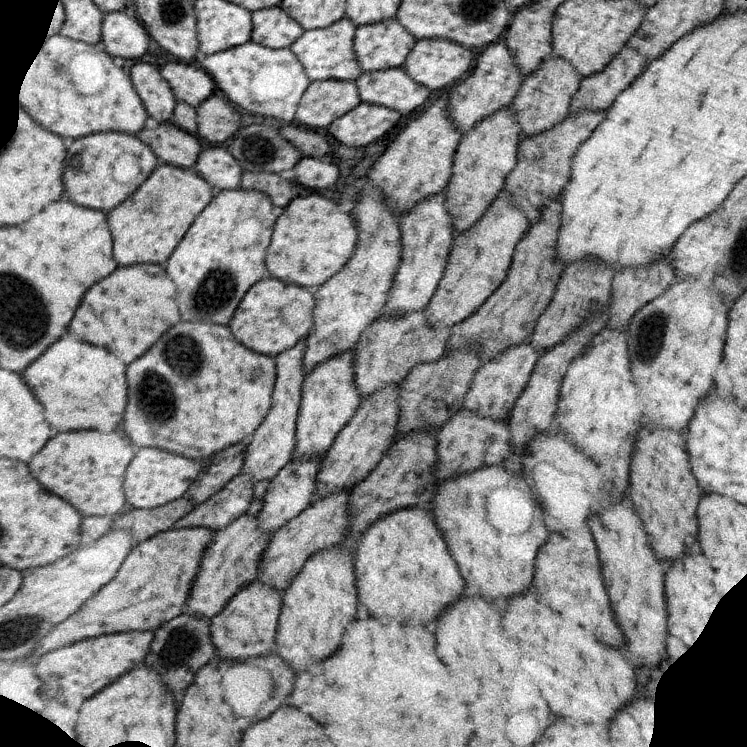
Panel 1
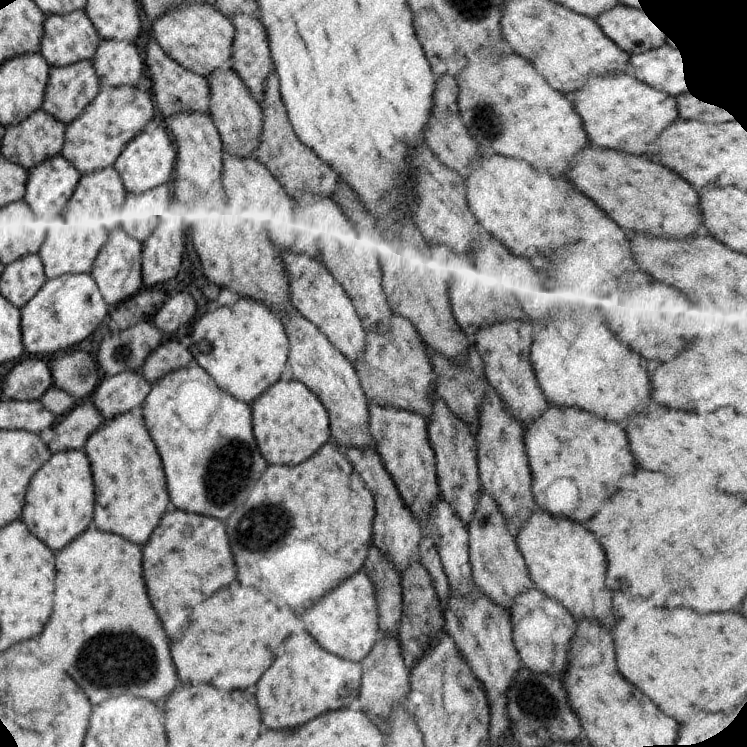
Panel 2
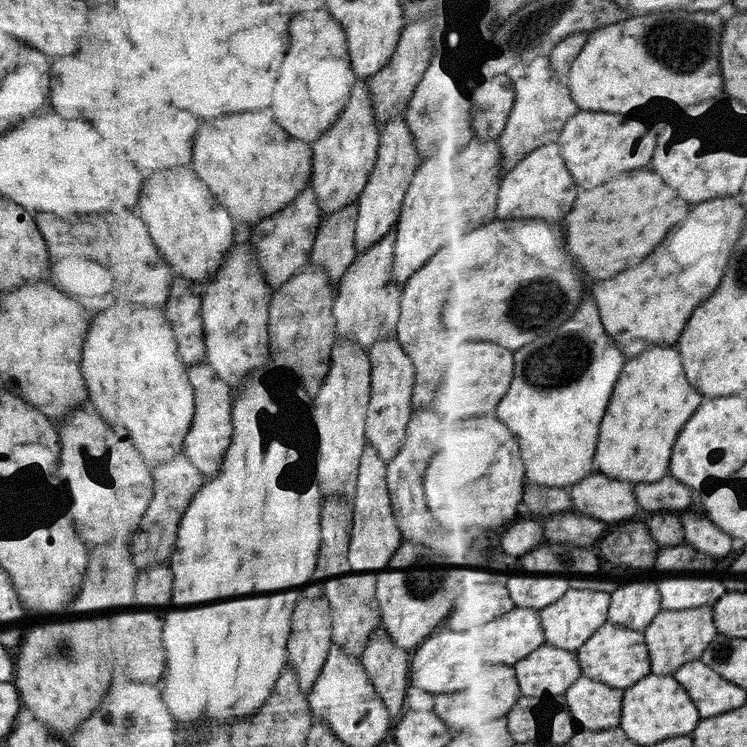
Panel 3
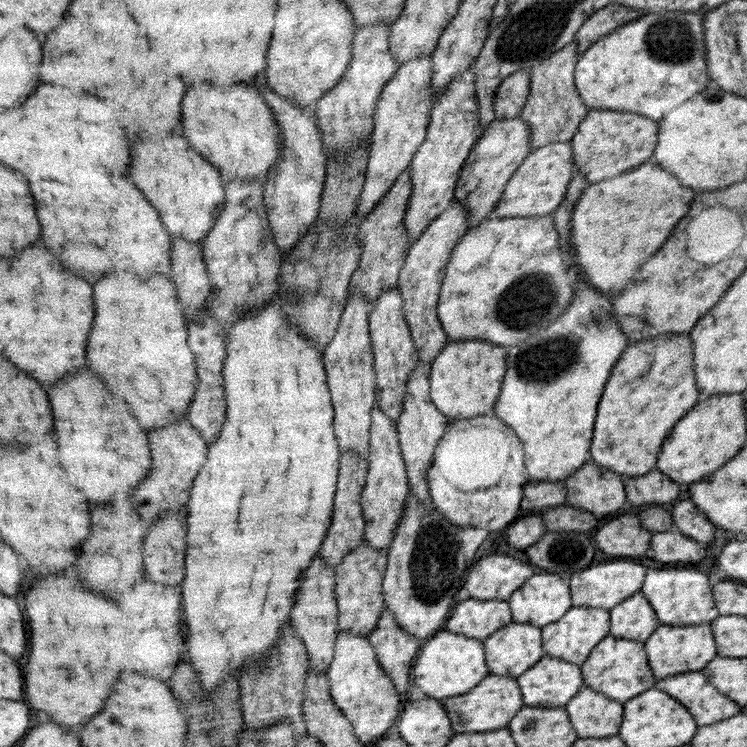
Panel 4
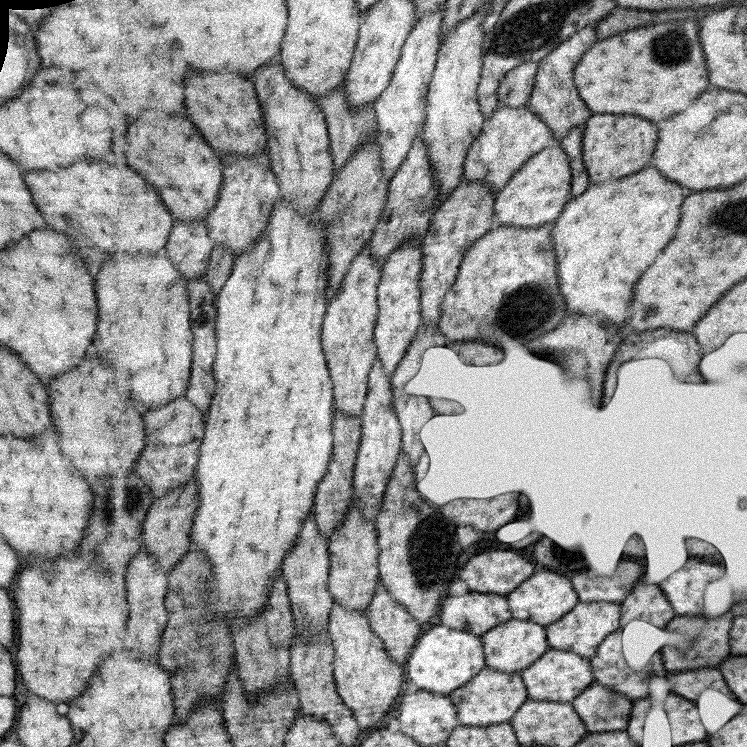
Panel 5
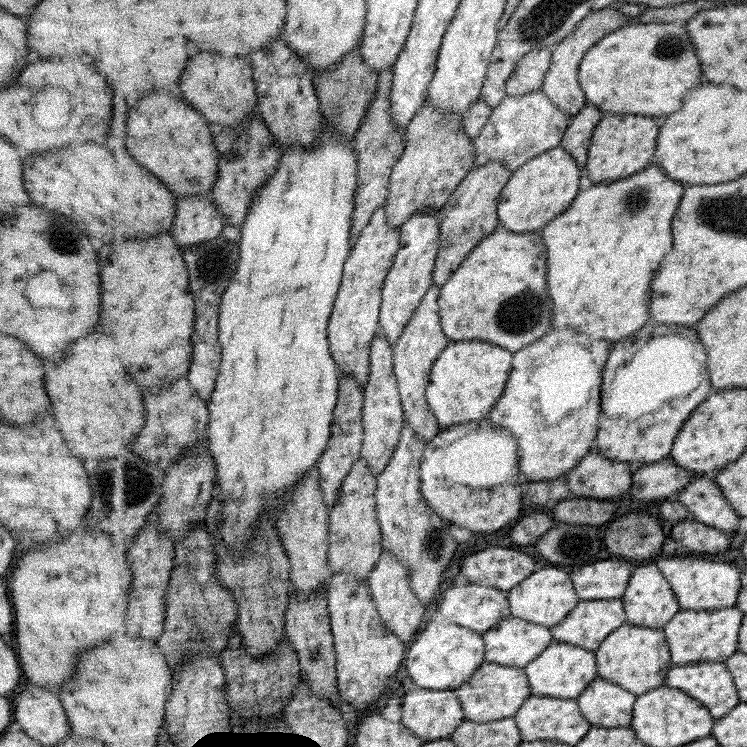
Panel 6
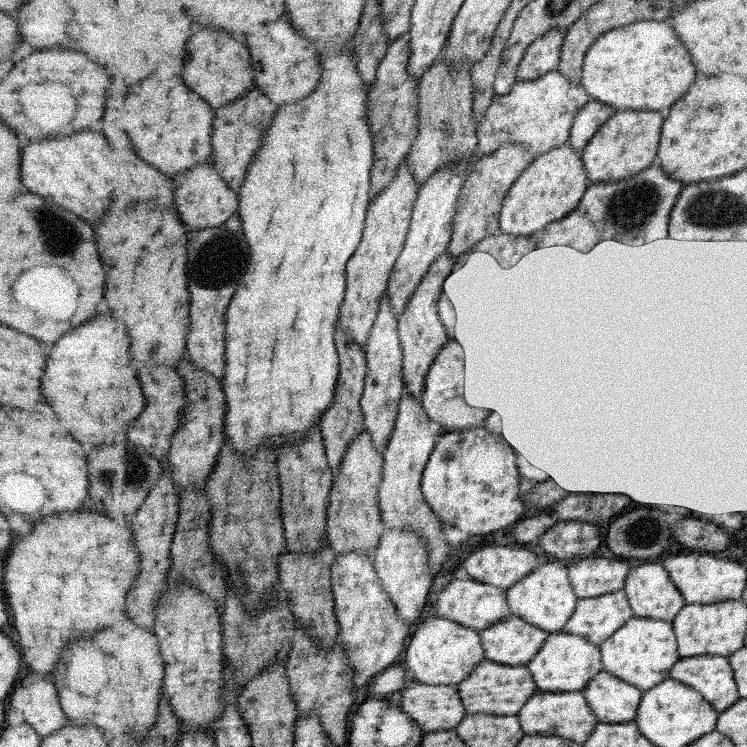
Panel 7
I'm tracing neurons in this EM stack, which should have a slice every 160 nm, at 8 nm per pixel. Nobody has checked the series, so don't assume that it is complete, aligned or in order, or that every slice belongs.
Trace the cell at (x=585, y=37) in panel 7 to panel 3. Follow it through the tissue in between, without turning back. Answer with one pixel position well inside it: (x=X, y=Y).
(x=545, y=105)

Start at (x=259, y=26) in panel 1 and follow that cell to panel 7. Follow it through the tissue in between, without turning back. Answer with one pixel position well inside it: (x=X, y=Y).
(x=653, y=594)

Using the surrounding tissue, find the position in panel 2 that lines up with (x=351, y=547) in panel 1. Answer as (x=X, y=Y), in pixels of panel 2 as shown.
(x=520, y=479)

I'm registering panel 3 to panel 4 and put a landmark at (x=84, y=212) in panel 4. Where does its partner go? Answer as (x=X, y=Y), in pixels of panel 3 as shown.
(x=85, y=228)

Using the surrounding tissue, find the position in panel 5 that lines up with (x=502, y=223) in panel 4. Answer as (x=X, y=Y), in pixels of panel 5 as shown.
(x=505, y=227)

